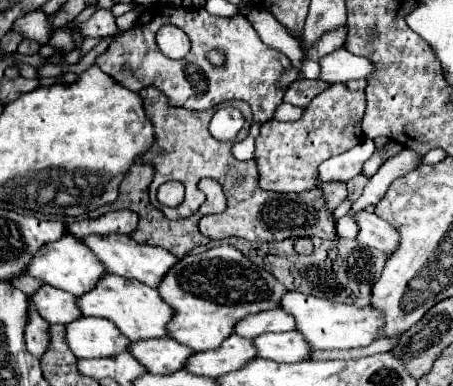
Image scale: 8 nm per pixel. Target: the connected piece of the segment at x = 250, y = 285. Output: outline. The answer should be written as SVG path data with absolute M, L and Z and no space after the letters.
M223 244L201 254L187 254L157 286L159 296L173 308L171 322L167 322L167 336L191 346L191 350L217 348L229 334L237 320L251 312L277 308L279 298L287 288L277 282L269 272L253 264L237 248Z

